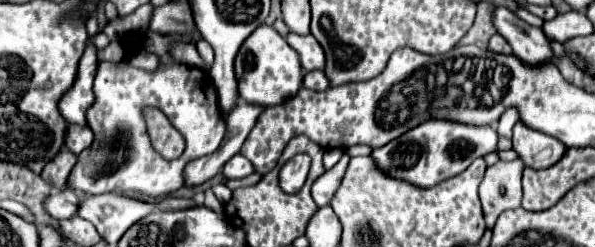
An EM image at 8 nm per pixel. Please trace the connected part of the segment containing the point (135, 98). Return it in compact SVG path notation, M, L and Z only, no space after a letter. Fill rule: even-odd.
M144 33L144 49L160 55L162 65L154 73L126 67L126 63L98 63L98 73L94 79L96 101L86 115L88 127L94 131L96 141L90 151L84 151L78 157L78 167L74 167L74 179L70 179L68 187L80 189L88 195L134 191L150 199L164 197L182 187L182 173L188 161L210 155L220 147L226 133L226 119L222 111L216 111L214 85L210 83L210 75L202 69L174 61L168 55L168 45L174 39L192 41L190 37ZM146 105L160 107L170 123L182 133L186 139L182 157L168 161L152 147L142 119L142 107Z

